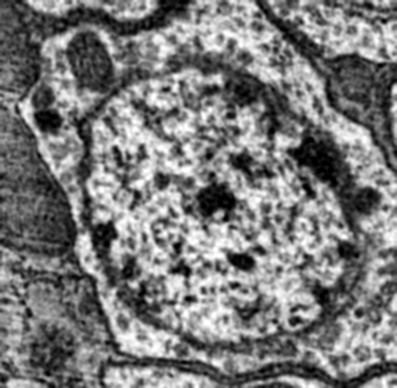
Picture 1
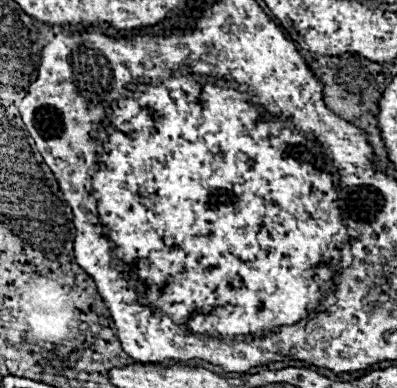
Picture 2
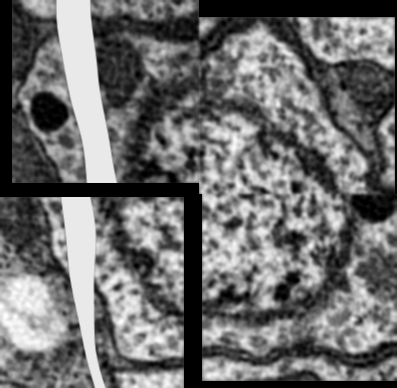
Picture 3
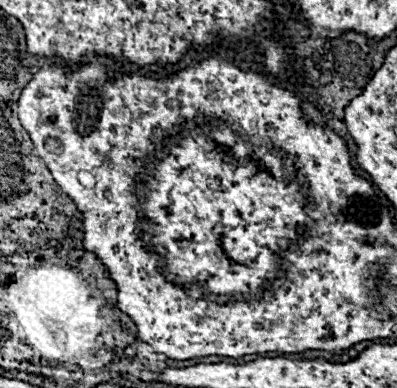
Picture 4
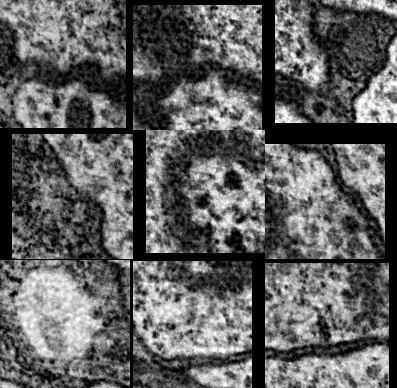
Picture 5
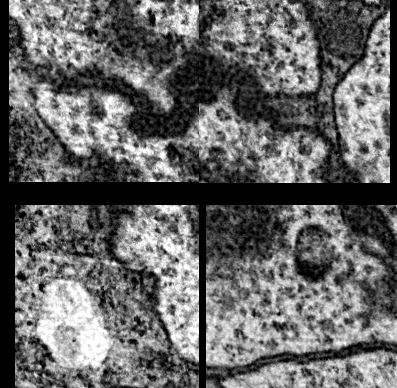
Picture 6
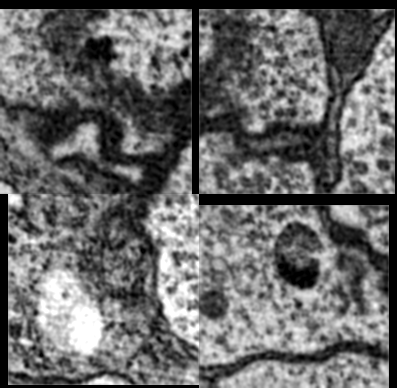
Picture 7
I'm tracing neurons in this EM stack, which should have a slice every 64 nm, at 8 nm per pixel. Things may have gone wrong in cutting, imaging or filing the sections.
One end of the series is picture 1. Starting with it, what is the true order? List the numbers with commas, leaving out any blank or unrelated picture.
1, 2, 3, 4, 5, 6, 7

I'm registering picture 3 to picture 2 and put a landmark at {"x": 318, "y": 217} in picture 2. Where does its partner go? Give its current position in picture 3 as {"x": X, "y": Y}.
{"x": 332, "y": 208}

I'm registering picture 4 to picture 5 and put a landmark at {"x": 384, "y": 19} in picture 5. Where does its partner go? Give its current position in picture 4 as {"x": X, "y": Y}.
{"x": 374, "y": 25}

